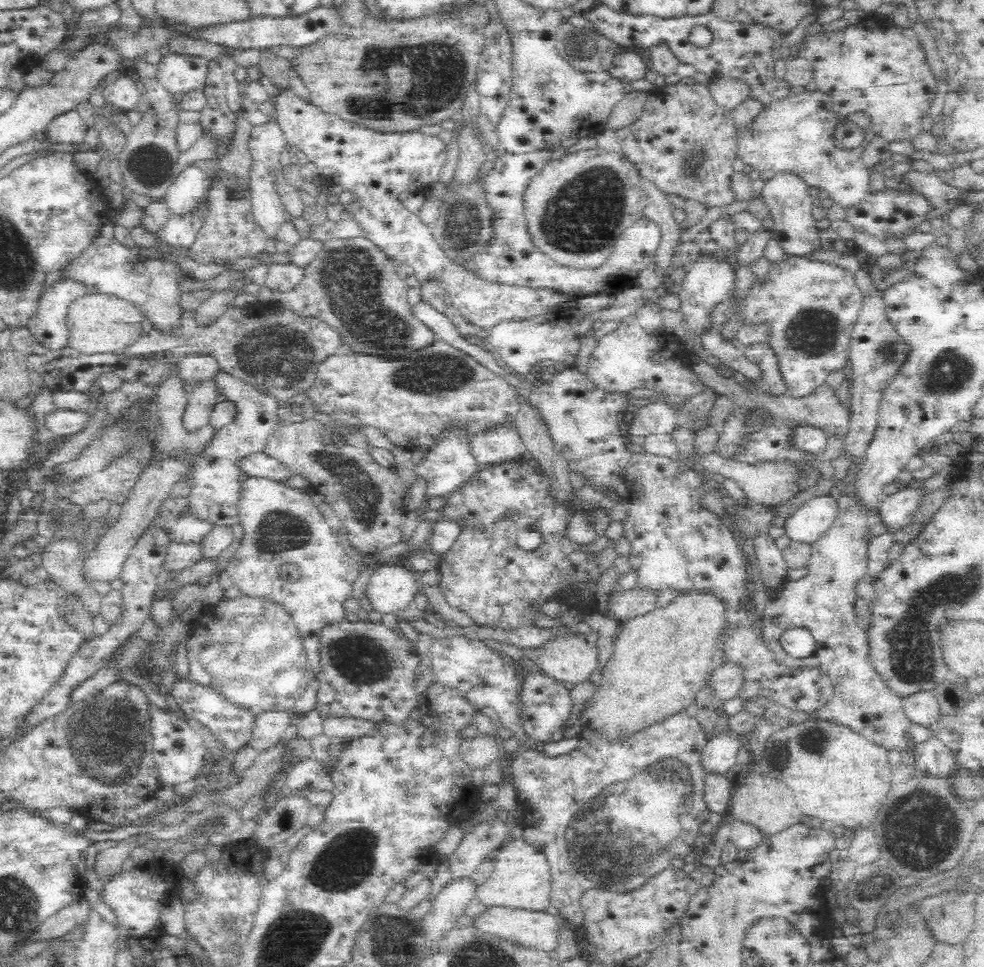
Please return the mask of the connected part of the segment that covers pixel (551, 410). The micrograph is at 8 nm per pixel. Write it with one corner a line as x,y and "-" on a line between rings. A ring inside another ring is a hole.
560,368
554,377
534,388
525,390
523,400
540,413
544,431
552,439
552,447
568,465
568,471
584,478
584,488
606,490
616,484
612,474
622,474
626,464
640,460
642,453
628,451
624,435
618,431
618,412
628,407
622,393
599,389
577,368

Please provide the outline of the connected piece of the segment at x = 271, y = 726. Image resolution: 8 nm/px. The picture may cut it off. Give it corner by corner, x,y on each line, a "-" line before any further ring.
283,711
262,712
253,719
247,746
252,747
259,754
275,746
283,738
288,726
288,713

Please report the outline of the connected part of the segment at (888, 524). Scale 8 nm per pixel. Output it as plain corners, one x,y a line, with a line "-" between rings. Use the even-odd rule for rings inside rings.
901,487
894,494
881,498
875,519
885,526
884,532
894,534
910,524
924,495
921,490

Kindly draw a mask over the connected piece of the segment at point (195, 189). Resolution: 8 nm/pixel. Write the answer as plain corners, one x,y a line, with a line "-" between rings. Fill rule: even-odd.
196,165
181,166
163,202
170,208
173,215
193,212
204,195
204,184
206,184
206,175
202,168

